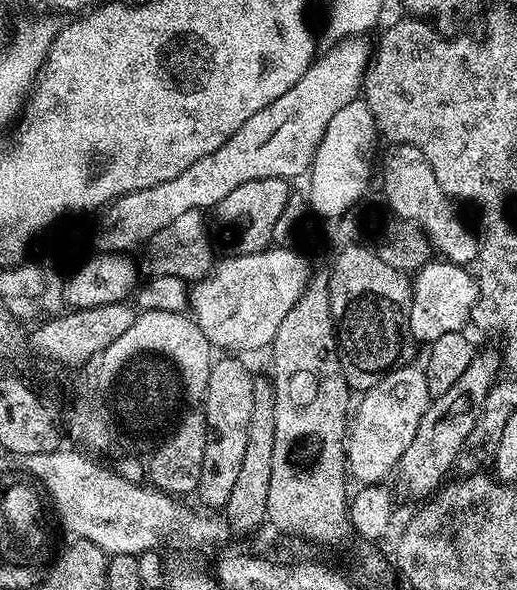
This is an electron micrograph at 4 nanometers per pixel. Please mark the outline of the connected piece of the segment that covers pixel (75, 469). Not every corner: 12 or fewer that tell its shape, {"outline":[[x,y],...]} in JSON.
{"outline":[[81,452],[33,455],[65,523],[109,556],[217,544],[188,508]]}

